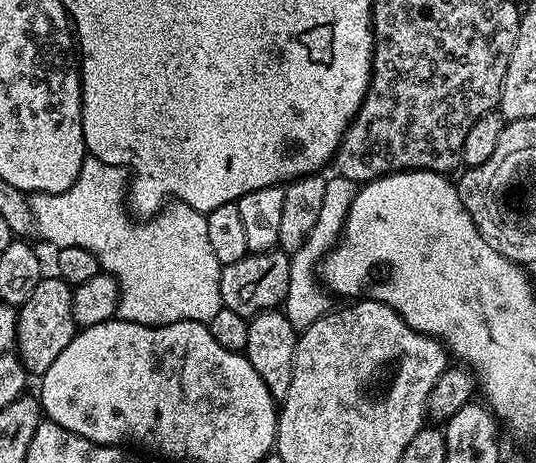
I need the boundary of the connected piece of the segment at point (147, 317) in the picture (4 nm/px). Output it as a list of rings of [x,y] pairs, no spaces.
[[[88,157],[82,162],[76,181],[64,189],[64,193],[34,193],[29,196],[29,201],[37,234],[42,234],[51,243],[51,248],[80,245],[80,249],[88,249],[88,253],[96,257],[99,268],[118,282],[117,318],[149,327],[163,327],[180,321],[209,324],[210,319],[216,317],[222,308],[220,277],[223,265],[216,261],[216,253],[212,253],[212,245],[208,242],[208,221],[205,214],[186,203],[170,201],[157,215],[151,215],[145,221],[135,221],[128,214],[127,168],[108,165],[104,161]]]

